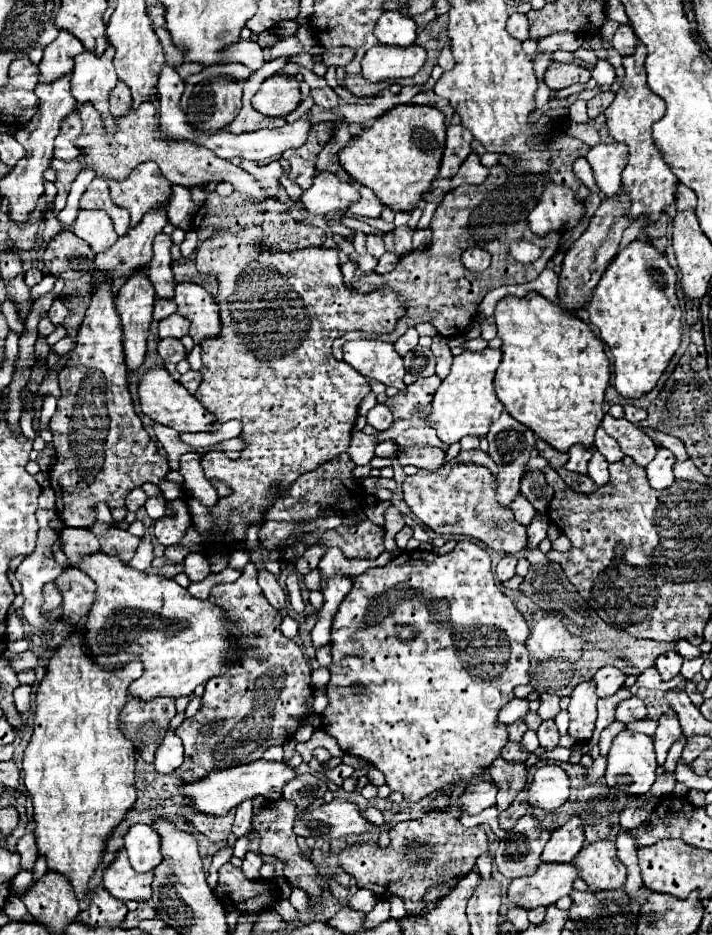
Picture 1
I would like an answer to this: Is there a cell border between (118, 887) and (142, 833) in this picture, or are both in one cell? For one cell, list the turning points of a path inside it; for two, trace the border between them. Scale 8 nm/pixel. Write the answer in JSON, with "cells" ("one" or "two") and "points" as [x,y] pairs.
{"cells":"two","points":[[123,847],[126,849],[130,864],[136,872],[144,873],[152,871]]}

